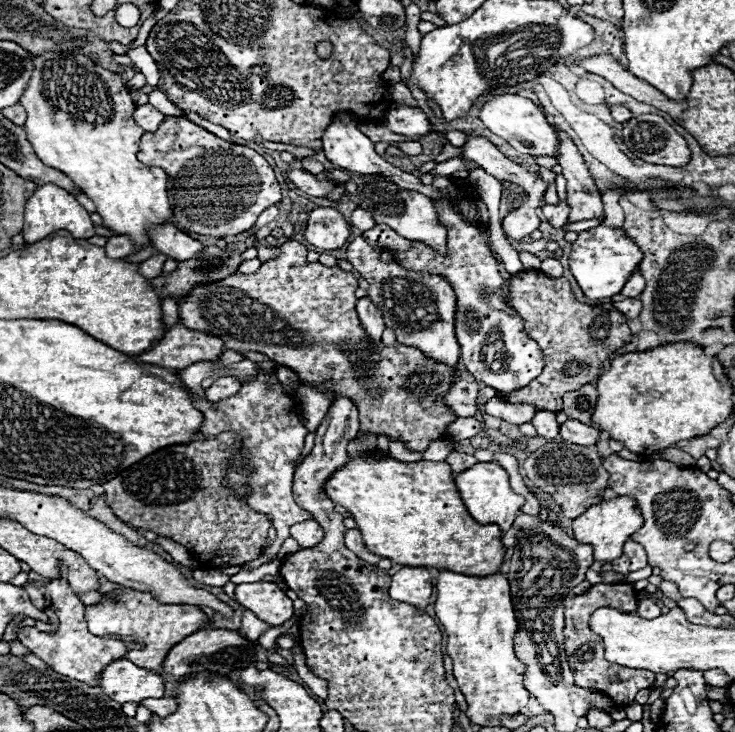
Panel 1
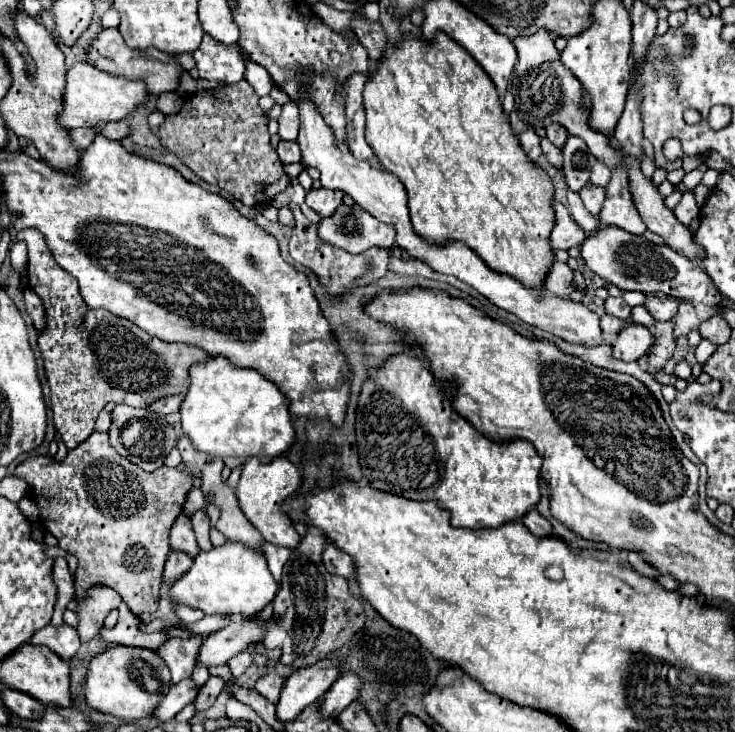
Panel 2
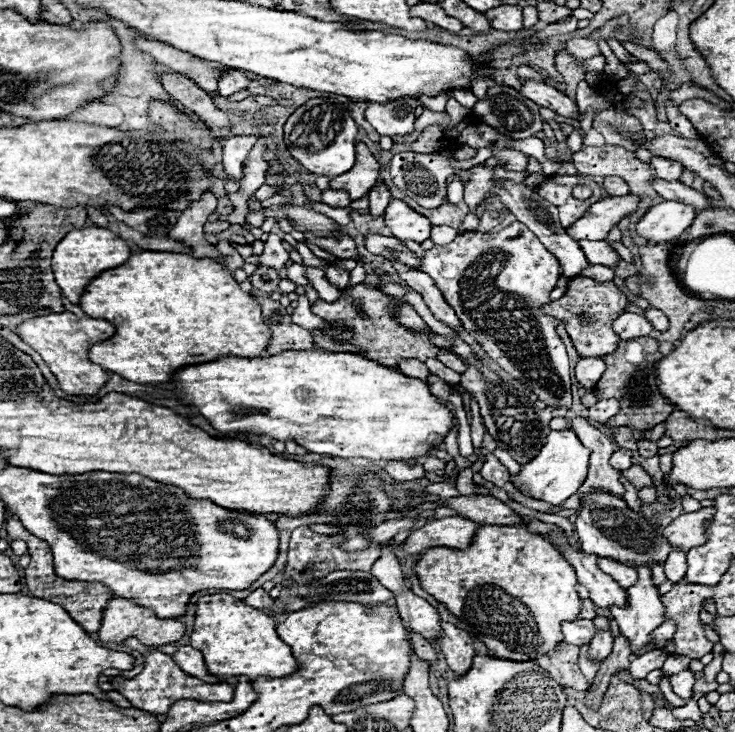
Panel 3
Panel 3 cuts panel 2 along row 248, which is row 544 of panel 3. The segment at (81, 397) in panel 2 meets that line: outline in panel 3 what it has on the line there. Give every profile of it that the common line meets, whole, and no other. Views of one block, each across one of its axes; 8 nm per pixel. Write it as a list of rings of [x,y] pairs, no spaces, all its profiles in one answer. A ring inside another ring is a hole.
[[[14,514],[8,516],[6,530],[8,530],[8,534],[10,534],[12,540],[20,538],[20,540],[24,540],[24,542],[28,544],[28,552],[30,552],[30,556],[32,556],[32,562],[30,562],[30,566],[24,570],[24,572],[26,572],[24,578],[26,578],[26,586],[28,586],[28,590],[32,592],[32,596],[42,598],[42,600],[50,600],[50,602],[54,602],[54,604],[64,606],[64,608],[68,610],[68,614],[70,614],[86,632],[98,632],[98,630],[100,630],[100,624],[102,624],[102,610],[106,608],[104,604],[108,604],[108,600],[114,598],[112,590],[106,588],[104,584],[98,584],[98,582],[78,582],[78,580],[64,580],[64,578],[56,576],[50,546],[48,546],[44,540],[36,538],[34,534],[30,534],[30,532],[22,526],[22,522],[18,520],[18,516],[14,516]]]

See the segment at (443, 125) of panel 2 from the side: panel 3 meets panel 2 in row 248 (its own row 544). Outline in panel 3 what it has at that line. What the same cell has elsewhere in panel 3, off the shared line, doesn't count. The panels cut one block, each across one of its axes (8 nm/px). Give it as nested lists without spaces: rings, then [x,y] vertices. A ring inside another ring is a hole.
[[[480,526],[474,542],[466,550],[428,548],[414,566],[414,572],[428,594],[442,602],[464,624],[474,628],[470,632],[486,644],[488,656],[504,660],[528,662],[554,652],[564,638],[560,624],[578,620],[582,608],[582,600],[576,592],[578,580],[574,568],[544,536],[532,534],[526,528]]]

